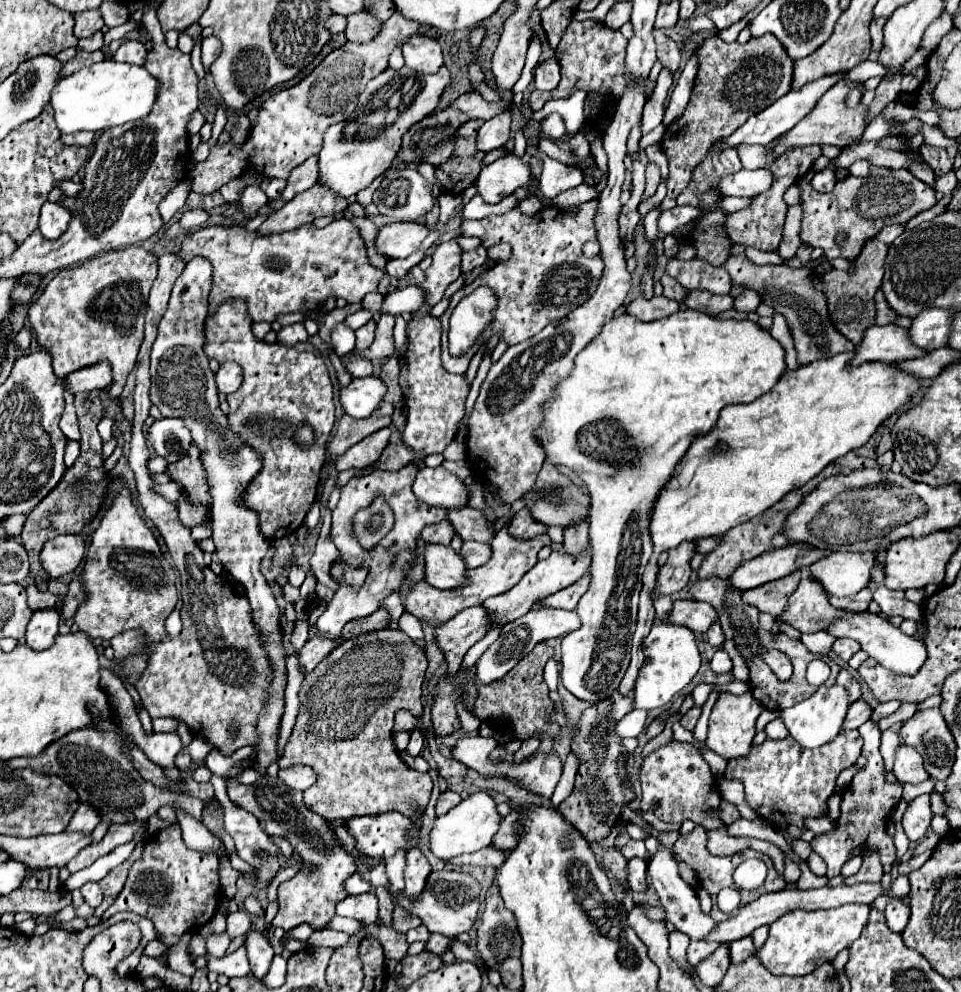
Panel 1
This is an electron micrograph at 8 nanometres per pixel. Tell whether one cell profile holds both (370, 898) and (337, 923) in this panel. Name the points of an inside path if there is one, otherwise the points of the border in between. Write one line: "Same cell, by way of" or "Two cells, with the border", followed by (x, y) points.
Two cells, with the border (336, 914), (341, 917), (359, 920), (365, 925)

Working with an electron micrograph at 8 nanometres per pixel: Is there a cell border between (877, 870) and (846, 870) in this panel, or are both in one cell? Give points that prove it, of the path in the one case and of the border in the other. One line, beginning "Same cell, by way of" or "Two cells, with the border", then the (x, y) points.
Two cells, with the border (844, 878), (851, 877), (851, 875), (855, 875), (855, 873), (859, 872), (859, 869), (861, 869), (861, 865), (863, 865), (864, 856)

